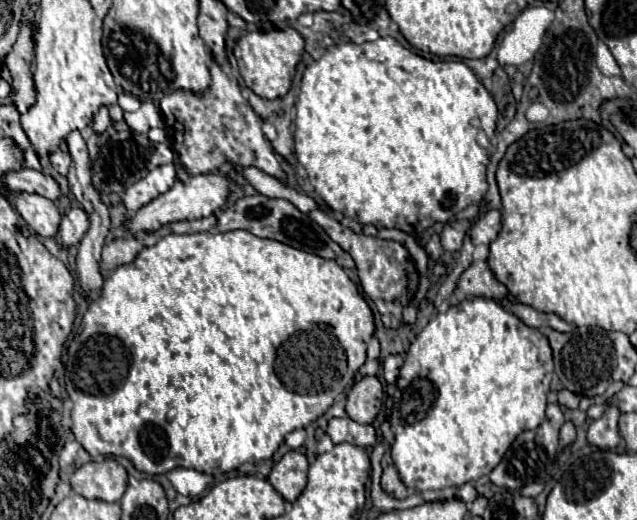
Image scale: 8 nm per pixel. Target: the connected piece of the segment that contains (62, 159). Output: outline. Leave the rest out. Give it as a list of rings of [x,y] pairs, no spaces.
[[[57,149],[55,153],[51,153],[51,155],[49,155],[49,161],[51,161],[51,165],[53,165],[61,175],[65,175],[65,173],[67,173],[67,169],[69,169],[71,157],[69,157],[69,153],[67,153],[67,151]]]

